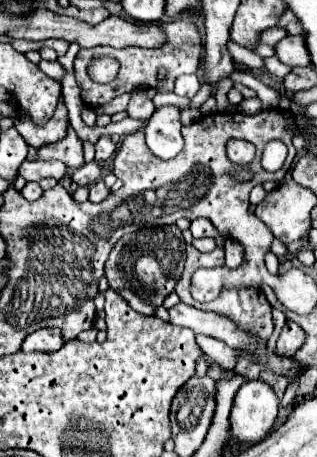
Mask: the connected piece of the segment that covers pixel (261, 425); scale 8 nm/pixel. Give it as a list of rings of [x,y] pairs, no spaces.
[[[262,379],[246,381],[234,399],[230,423],[238,441],[262,441],[278,415],[278,395]]]

